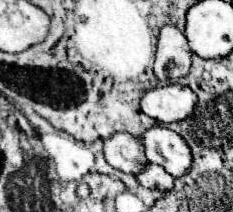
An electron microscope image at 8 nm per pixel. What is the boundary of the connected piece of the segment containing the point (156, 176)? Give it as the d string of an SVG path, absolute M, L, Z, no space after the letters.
M147 163L143 167L141 173L135 175L137 183L143 185L143 187L149 187L149 189L159 189L159 191L169 191L173 187L173 177L159 165L153 165L153 163Z

